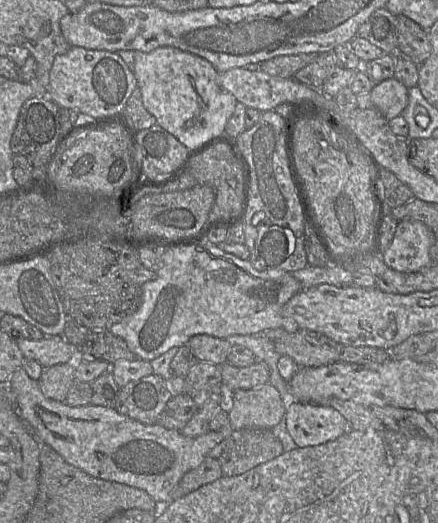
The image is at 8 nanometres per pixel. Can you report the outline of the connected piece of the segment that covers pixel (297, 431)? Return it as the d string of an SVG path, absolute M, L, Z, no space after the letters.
M293 401L287 405L286 428L298 447L337 439L350 428L344 416L330 406Z

